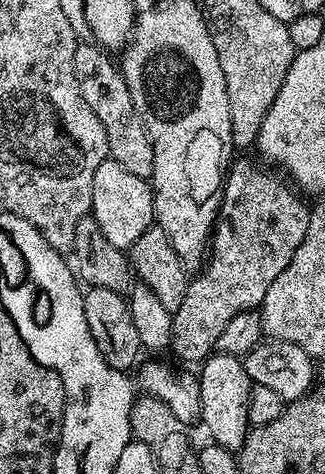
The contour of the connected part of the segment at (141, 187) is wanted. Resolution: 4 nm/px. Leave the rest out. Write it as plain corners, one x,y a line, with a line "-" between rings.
107,159
99,163
99,171
95,171
91,215
95,223
99,223
99,232
107,243
115,243
115,247
128,251
143,231
154,228
153,186
146,178
131,175
119,167
119,163

